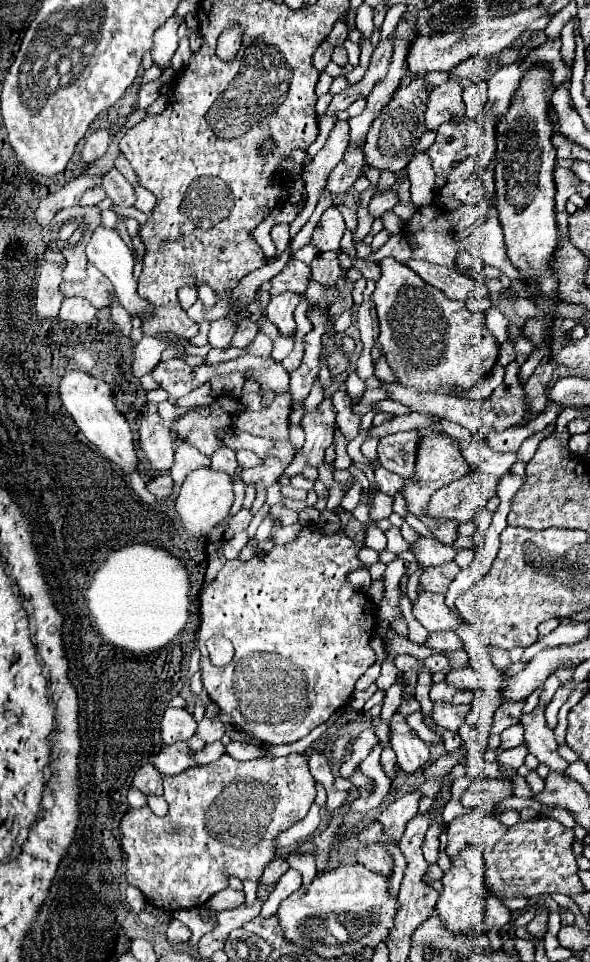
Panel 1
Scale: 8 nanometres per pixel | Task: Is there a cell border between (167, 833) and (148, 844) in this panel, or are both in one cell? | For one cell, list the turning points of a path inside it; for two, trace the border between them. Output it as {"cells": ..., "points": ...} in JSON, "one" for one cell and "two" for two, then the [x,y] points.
{"cells":"one","points":[[159,844]]}

